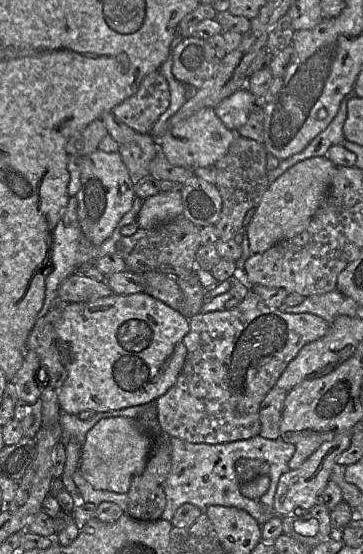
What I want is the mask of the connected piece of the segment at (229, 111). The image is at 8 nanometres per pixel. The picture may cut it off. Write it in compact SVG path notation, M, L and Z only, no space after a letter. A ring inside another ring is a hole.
M241 88L223 99L214 108L215 113L228 129L237 131L247 122L256 100L248 89Z

